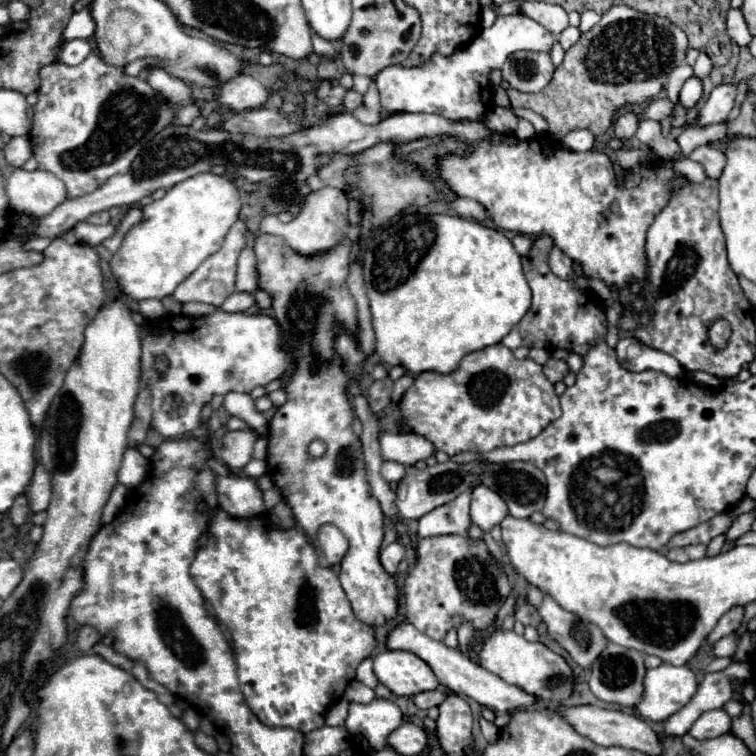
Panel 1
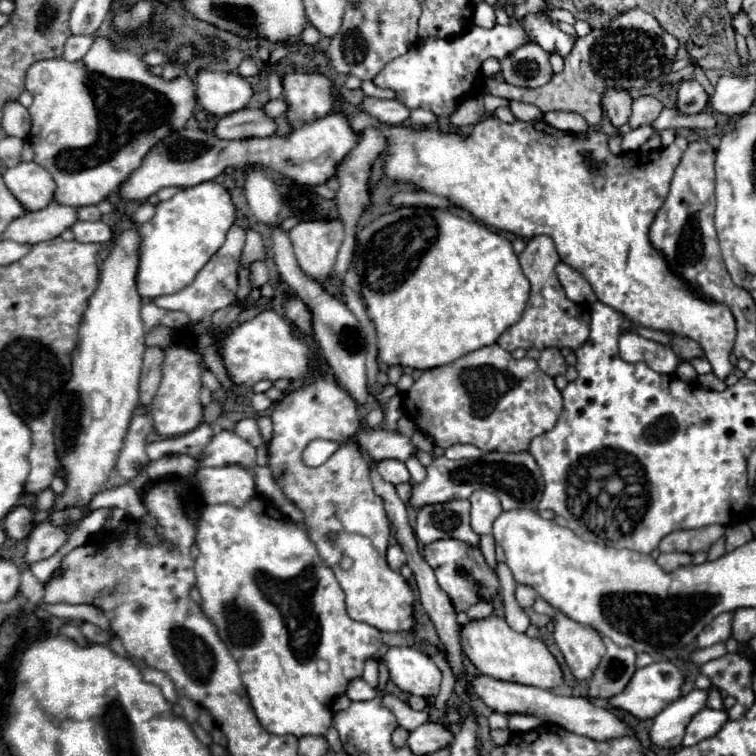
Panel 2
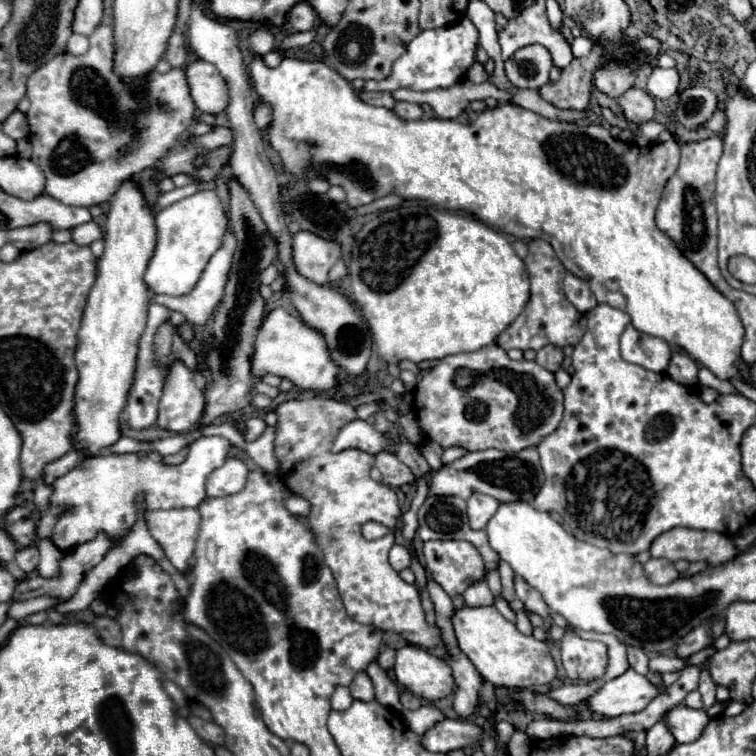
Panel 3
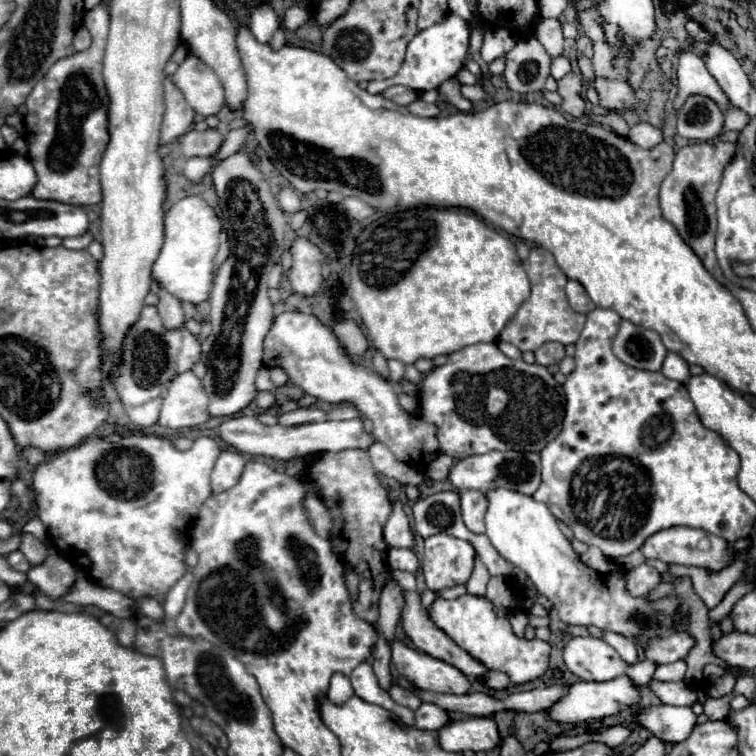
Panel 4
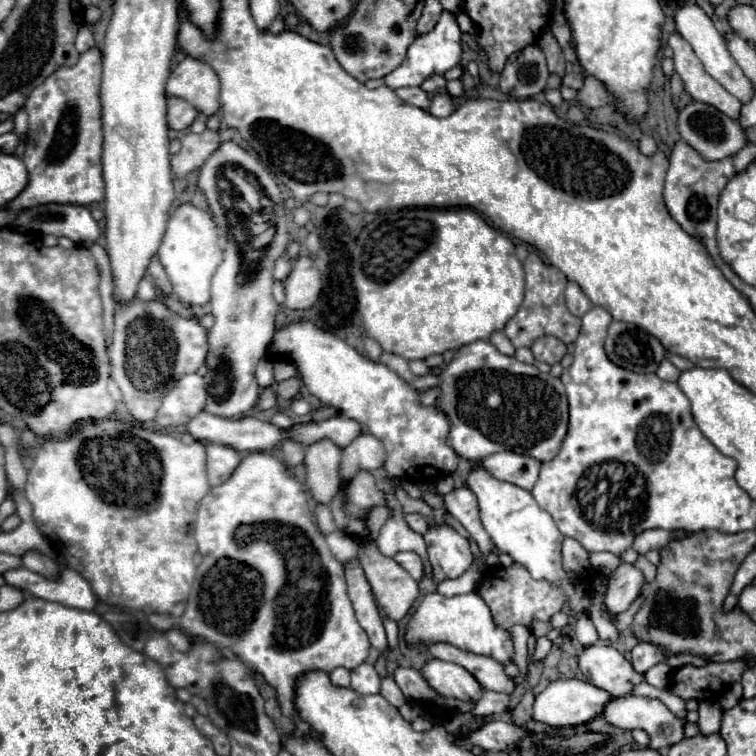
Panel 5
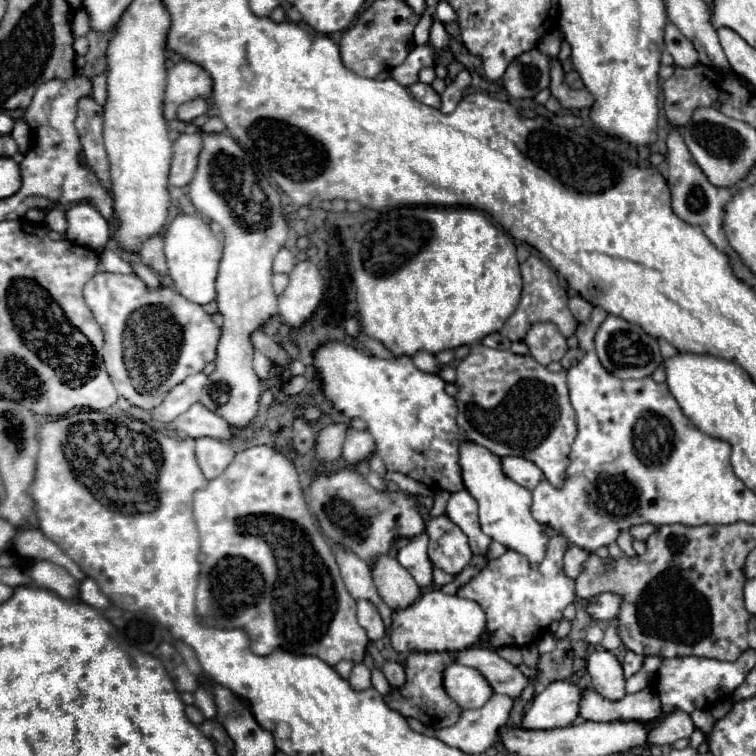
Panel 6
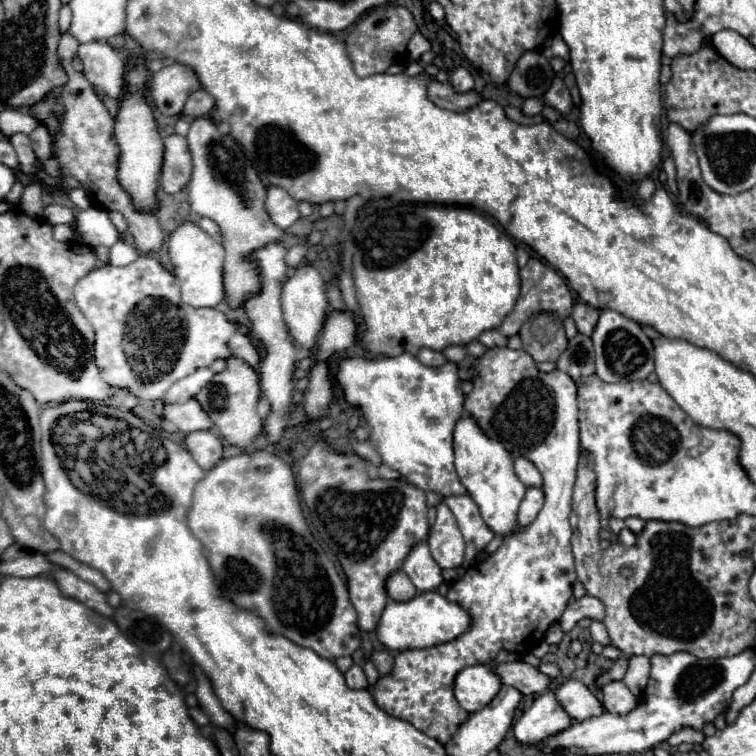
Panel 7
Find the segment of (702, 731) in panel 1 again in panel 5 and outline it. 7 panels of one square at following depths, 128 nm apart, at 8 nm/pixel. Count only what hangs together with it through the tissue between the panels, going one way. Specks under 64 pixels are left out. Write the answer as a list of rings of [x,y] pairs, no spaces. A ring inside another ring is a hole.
[[[644,696],[614,698],[614,700],[610,700],[606,704],[604,718],[606,718],[606,722],[610,722],[610,724],[614,724],[618,728],[624,728],[624,730],[634,730],[634,728],[646,730],[648,736],[650,736],[650,742],[652,742],[652,746],[656,750],[664,748],[664,746],[672,746],[672,744],[676,744],[676,742],[680,742],[684,738],[686,720],[674,716],[660,700],[654,700],[654,698],[644,698]]]

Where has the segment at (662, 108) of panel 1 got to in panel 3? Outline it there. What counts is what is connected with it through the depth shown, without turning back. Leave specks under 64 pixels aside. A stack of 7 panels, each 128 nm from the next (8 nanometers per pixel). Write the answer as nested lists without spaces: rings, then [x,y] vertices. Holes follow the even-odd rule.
[[[630,88],[620,98],[620,108],[622,108],[626,120],[634,122],[634,124],[644,124],[654,118],[654,98],[638,88]]]

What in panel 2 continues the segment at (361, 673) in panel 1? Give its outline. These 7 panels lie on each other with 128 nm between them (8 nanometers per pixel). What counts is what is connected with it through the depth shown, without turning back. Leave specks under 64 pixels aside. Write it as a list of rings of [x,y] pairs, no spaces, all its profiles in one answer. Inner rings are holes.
[[[370,658],[370,660],[366,662],[364,680],[366,680],[366,682],[372,686],[372,688],[376,688],[376,684],[378,684],[378,662],[376,662],[374,658]]]

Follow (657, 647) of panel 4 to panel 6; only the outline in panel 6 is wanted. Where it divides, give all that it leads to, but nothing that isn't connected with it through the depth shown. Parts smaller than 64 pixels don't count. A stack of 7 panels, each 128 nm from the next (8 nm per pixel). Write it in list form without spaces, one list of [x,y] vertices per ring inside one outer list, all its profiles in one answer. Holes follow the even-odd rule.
[[[628,650],[628,652],[626,652],[626,660],[622,662],[622,666],[624,666],[624,676],[626,676],[626,678],[634,676],[634,674],[636,674],[636,672],[642,668],[642,664],[644,664],[644,658],[646,658],[646,656],[642,656],[642,654],[636,654],[636,652]]]

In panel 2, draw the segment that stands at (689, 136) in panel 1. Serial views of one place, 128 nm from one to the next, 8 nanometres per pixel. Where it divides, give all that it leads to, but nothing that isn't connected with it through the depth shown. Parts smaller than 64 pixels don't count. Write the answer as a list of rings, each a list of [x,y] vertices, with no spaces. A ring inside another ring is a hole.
[[[356,112],[350,120],[354,132],[358,134],[362,134],[368,126],[376,126],[388,138],[388,158],[384,166],[386,182],[412,182],[426,192],[452,200],[486,226],[512,232],[520,238],[540,234],[550,236],[560,258],[590,282],[600,302],[624,312],[624,316],[636,324],[640,322],[646,328],[662,332],[672,328],[672,332],[680,332],[680,336],[700,342],[714,374],[720,380],[734,372],[734,366],[730,364],[730,348],[736,336],[732,312],[728,312],[724,304],[708,304],[706,300],[696,300],[692,292],[684,292],[684,288],[676,284],[676,276],[668,276],[668,268],[664,268],[660,252],[656,252],[648,240],[650,224],[666,200],[674,168],[680,164],[680,158],[688,148],[686,136],[676,136],[668,148],[660,148],[658,152],[628,152],[626,160],[626,154],[614,156],[610,152],[608,138],[602,132],[590,130],[584,140],[580,136],[572,136],[570,132],[556,130],[542,120],[518,120],[514,124],[506,124],[496,116],[488,116],[474,126],[468,138],[460,138],[458,134],[442,134],[436,128],[416,130],[410,126],[384,126],[366,112]]]

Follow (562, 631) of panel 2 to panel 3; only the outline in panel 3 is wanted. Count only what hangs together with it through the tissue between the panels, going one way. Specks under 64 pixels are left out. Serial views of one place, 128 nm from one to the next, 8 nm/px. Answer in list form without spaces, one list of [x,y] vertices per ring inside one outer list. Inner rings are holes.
[[[566,628],[562,636],[562,664],[572,680],[596,680],[606,672],[606,646],[596,640],[584,640],[572,628]]]

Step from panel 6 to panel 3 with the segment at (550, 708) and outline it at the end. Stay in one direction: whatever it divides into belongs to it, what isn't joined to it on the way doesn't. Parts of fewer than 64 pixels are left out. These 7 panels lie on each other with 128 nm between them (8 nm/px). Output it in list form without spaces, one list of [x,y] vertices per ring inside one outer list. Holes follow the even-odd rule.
[[[630,668],[624,672],[624,676],[618,676],[616,680],[604,684],[586,704],[590,710],[612,718],[644,710],[658,694],[660,688],[656,684]]]

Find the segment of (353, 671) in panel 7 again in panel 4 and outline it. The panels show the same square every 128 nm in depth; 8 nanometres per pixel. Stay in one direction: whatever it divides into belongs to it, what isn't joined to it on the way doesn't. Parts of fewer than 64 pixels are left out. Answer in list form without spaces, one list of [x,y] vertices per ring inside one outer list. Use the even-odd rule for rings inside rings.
[[[368,662],[360,664],[352,674],[350,674],[350,682],[352,682],[352,688],[356,692],[356,696],[360,696],[362,700],[370,702],[370,704],[378,704],[390,712],[394,712],[404,724],[408,726],[414,726],[414,712],[410,708],[404,708],[400,704],[396,704],[388,692],[384,692],[380,686],[378,686],[378,680],[372,672],[372,666]]]

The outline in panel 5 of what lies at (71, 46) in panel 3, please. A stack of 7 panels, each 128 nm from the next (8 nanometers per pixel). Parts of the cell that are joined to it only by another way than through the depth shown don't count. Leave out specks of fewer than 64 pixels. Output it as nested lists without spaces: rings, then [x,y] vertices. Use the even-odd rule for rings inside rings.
[[[82,26],[82,28],[78,30],[78,36],[76,36],[76,50],[78,50],[78,52],[86,52],[86,50],[90,50],[92,46],[94,46],[94,36],[92,36],[92,32],[90,32],[88,26]]]

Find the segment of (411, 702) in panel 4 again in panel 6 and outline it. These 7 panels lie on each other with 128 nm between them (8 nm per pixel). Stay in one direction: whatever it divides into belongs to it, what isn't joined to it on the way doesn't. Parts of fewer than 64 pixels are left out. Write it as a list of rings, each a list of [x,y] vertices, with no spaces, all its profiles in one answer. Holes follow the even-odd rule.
[[[376,668],[376,670],[372,670],[372,686],[382,694],[382,696],[388,696],[390,692],[392,692],[392,686],[390,686],[390,682],[386,680],[386,676]]]

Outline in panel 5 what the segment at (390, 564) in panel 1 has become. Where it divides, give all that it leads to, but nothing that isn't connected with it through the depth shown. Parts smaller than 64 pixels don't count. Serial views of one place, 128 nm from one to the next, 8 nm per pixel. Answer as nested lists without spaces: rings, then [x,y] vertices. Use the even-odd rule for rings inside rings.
[[[398,552],[398,554],[394,556],[394,560],[396,560],[416,582],[422,580],[424,568],[422,568],[422,560],[420,560],[418,554],[414,554],[414,552]]]

